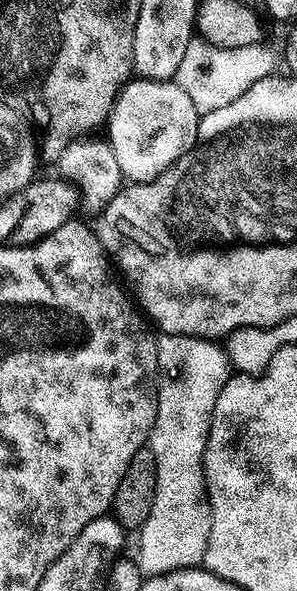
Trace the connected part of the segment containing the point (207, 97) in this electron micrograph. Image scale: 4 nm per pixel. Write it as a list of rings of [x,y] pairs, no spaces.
[[[194,39],[190,47],[186,47],[186,55],[178,67],[174,81],[186,91],[187,95],[190,95],[190,100],[200,115],[218,111],[218,107],[226,107],[226,103],[234,103],[238,95],[242,95],[263,77],[273,76],[274,57],[266,45],[261,43],[231,49],[230,47],[214,47],[203,39]]]

